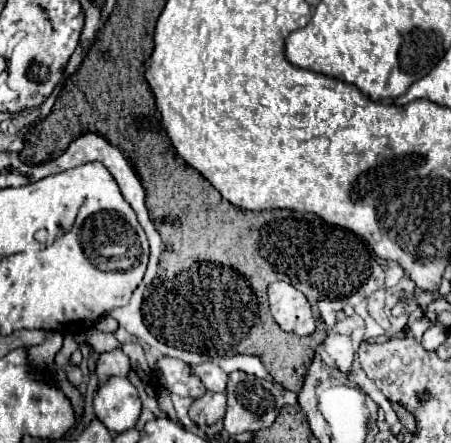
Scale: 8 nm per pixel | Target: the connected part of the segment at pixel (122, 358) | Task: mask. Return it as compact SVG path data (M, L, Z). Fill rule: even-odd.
M121 349L103 353L99 357L99 361L97 361L99 383L107 383L107 379L113 377L113 375L117 375L117 377L129 377L129 373L131 373L129 357Z

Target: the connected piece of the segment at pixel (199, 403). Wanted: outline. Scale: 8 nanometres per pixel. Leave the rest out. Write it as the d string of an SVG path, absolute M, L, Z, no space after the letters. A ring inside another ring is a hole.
M207 391L201 399L193 401L193 405L189 409L189 417L197 425L213 425L225 417L225 409L227 409L225 393Z

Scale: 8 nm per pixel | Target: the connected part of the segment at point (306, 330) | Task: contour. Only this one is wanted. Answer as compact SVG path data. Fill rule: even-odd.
M285 281L271 283L267 291L271 315L281 325L281 329L297 335L311 335L315 331L311 305L301 291Z

